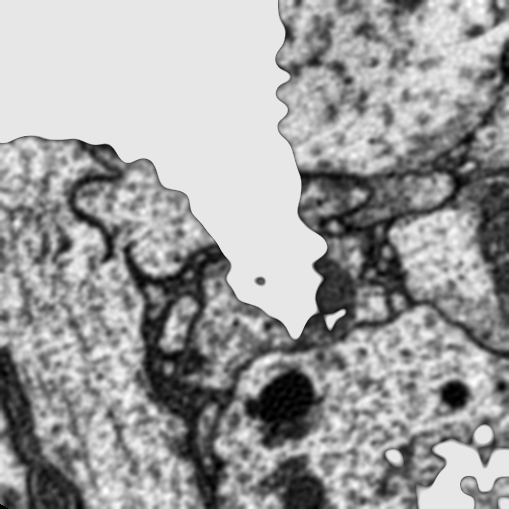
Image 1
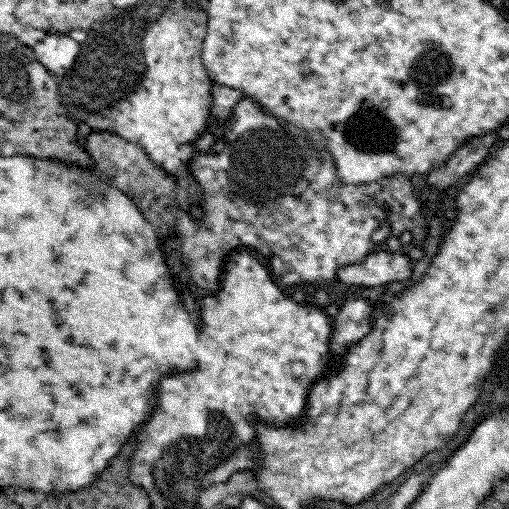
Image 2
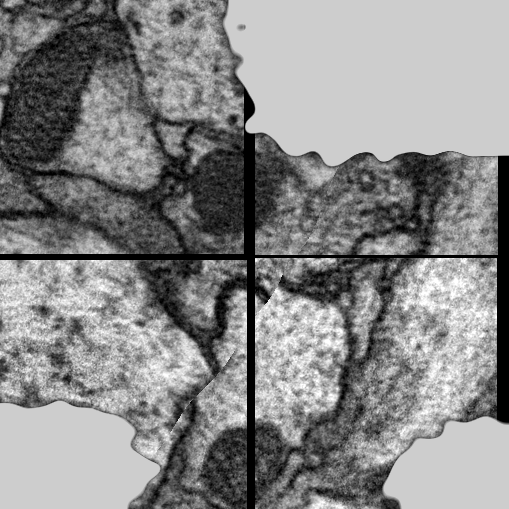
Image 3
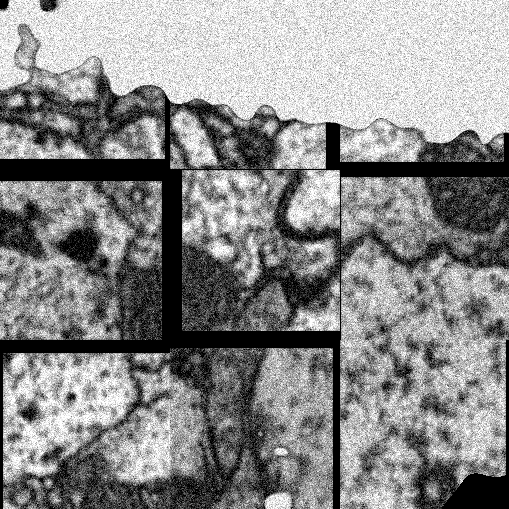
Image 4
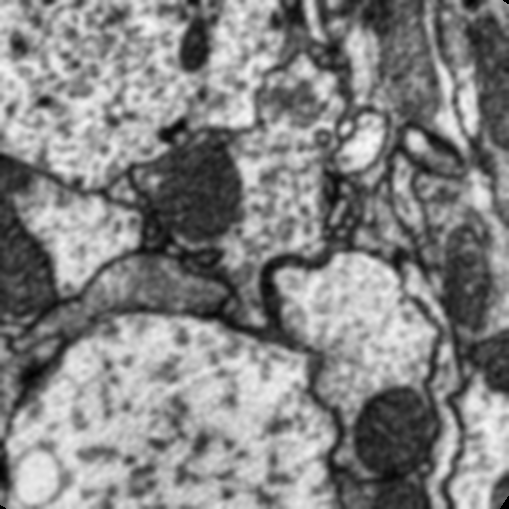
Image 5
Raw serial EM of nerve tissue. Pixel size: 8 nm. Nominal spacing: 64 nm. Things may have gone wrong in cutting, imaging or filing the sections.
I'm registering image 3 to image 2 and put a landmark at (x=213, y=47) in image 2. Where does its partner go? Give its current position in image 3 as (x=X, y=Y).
(x=148, y=90)

